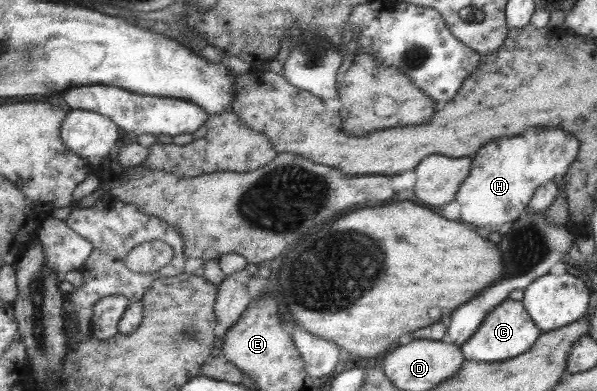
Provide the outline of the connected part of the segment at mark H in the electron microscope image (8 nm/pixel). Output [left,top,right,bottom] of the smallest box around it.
[454,127,580,231]

